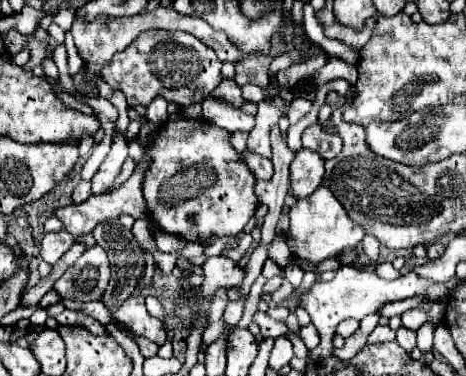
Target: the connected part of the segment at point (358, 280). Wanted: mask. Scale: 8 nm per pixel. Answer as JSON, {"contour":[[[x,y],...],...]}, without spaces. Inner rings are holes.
{"contour":[[[342,266],[336,272],[336,278],[332,282],[320,282],[314,284],[306,294],[302,294],[302,308],[310,314],[312,324],[318,328],[320,332],[320,344],[316,350],[312,350],[312,358],[314,360],[324,360],[328,356],[332,356],[332,336],[336,332],[336,326],[346,320],[346,318],[354,318],[354,320],[362,320],[368,314],[374,314],[378,308],[382,308],[384,304],[388,304],[390,300],[404,300],[404,298],[414,298],[414,296],[426,296],[428,302],[440,302],[444,296],[448,294],[446,284],[438,284],[438,282],[426,282],[426,278],[416,278],[412,272],[402,274],[396,280],[384,280],[380,278],[376,272],[364,272],[364,270],[356,270],[352,266]],[[434,288],[440,290],[442,294],[436,294],[436,290],[428,290]]]}

